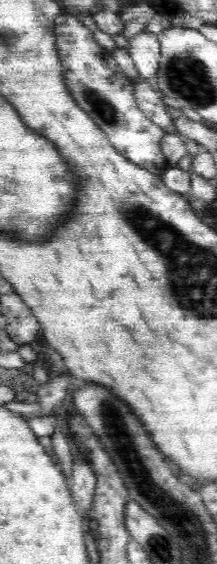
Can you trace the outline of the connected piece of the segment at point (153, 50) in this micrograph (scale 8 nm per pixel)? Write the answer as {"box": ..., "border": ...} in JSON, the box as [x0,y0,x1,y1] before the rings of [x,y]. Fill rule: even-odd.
{"box":[128,30,161,82],"border":[[[141,30],[129,39],[128,50],[140,77],[154,82],[161,53],[158,36]]]}

